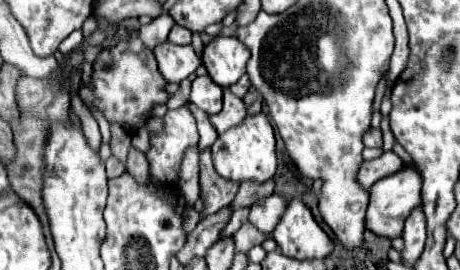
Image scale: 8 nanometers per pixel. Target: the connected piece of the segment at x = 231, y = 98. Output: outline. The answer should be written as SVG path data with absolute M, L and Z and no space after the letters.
M224 87L224 107L220 113L212 115L210 121L216 127L218 133L228 131L230 127L240 125L240 121L244 121L246 117L246 105L240 97L236 97L228 87Z

